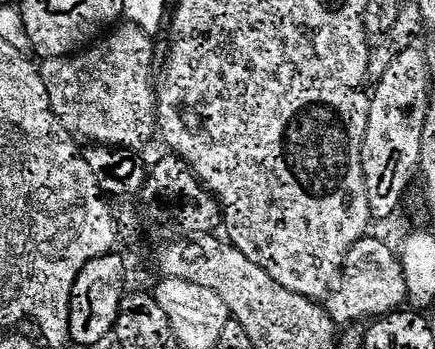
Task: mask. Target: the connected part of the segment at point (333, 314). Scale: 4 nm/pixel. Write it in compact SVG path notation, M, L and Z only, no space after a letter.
M366 236L360 238L347 252L344 267L335 289L324 299L323 307L334 323L361 324L364 318L380 320L406 305L407 282L398 251L392 250L385 242Z

